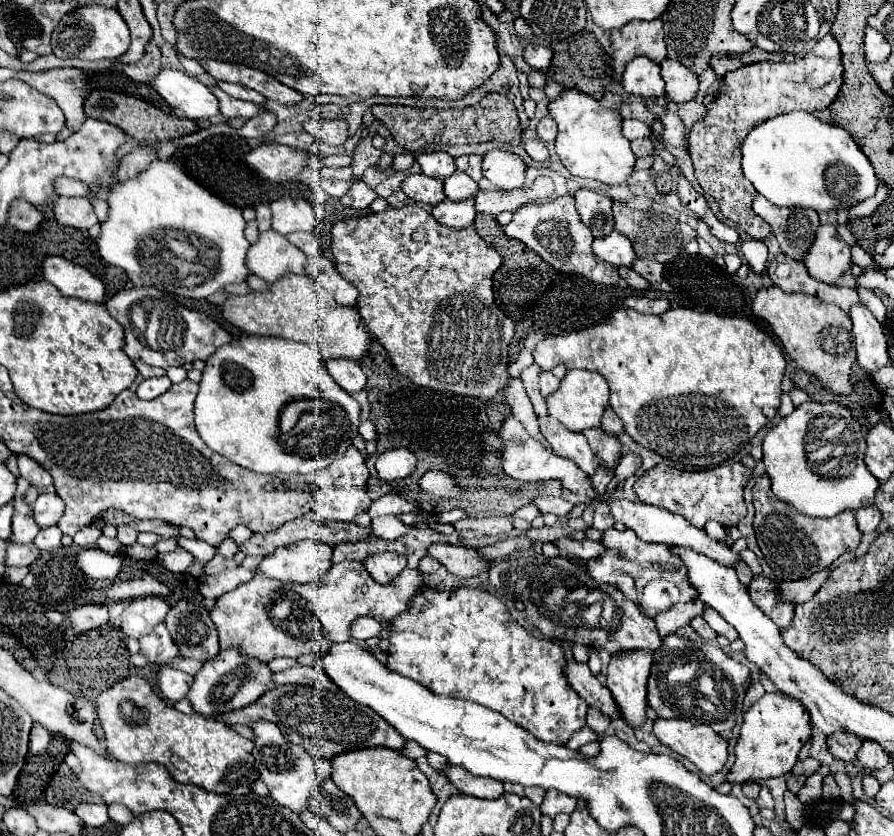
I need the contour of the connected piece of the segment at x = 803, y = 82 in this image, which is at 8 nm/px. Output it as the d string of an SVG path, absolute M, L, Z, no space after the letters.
M827 34L805 58L797 62L755 62L725 74L715 100L705 110L705 116L691 126L689 156L693 160L699 186L719 204L723 216L741 226L751 238L763 240L769 236L771 228L751 208L757 190L741 172L743 138L751 128L759 126L759 122L765 122L771 116L793 110L825 110L835 100L841 84L843 64L839 60L839 44L831 34Z

